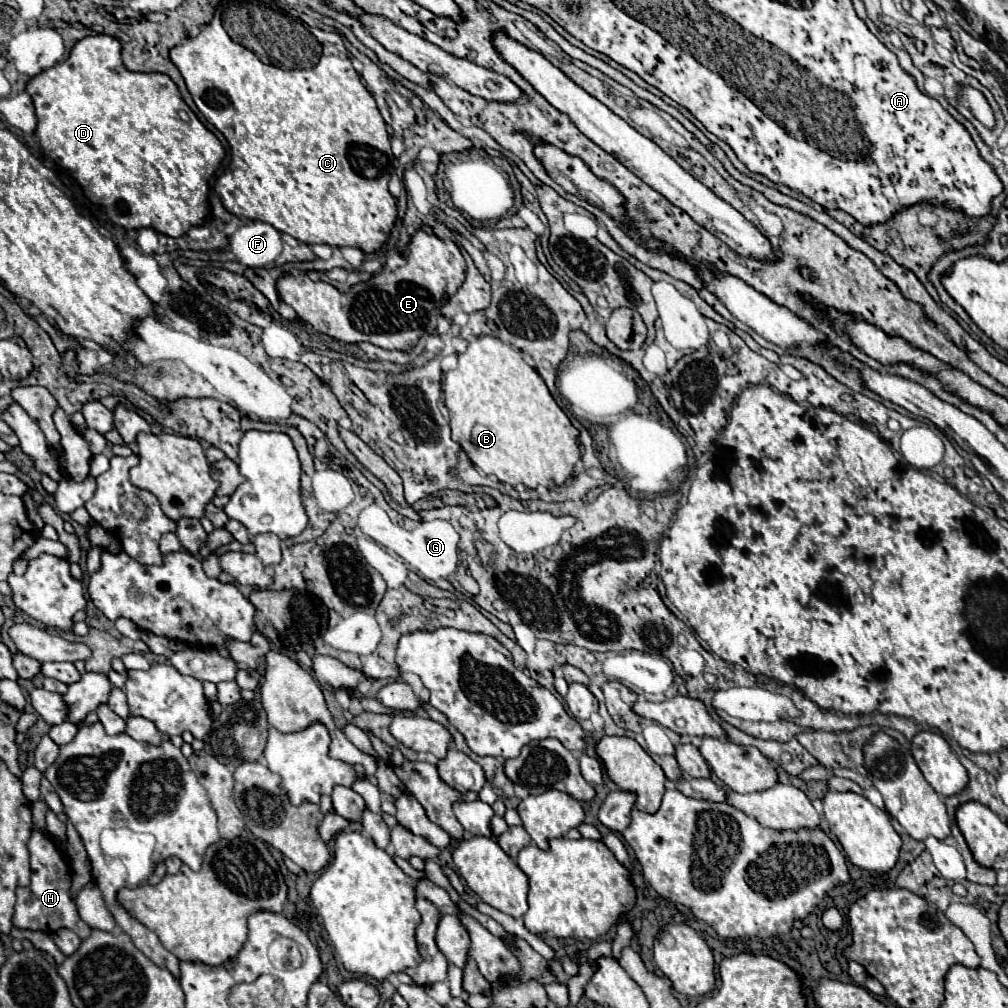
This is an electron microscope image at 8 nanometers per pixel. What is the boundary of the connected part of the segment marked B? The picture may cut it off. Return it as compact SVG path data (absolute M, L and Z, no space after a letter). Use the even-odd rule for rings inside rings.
M491 335L477 337L473 343L469 343L467 351L459 355L457 369L445 373L443 391L445 405L449 409L451 437L461 445L469 461L485 475L495 475L501 483L509 483L513 487L521 483L529 489L539 485L557 489L573 475L575 463L581 459L577 441L579 431L555 403L541 375L523 361L519 349L513 349L511 345Z

